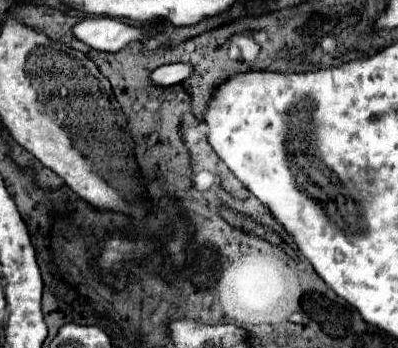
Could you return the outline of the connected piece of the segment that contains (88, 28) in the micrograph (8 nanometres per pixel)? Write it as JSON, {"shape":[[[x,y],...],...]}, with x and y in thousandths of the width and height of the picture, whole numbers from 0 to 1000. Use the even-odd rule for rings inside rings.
{"shape":[[[216,49],[181,78],[181,101],[241,147],[296,147],[362,101],[357,78],[276,49]]]}

